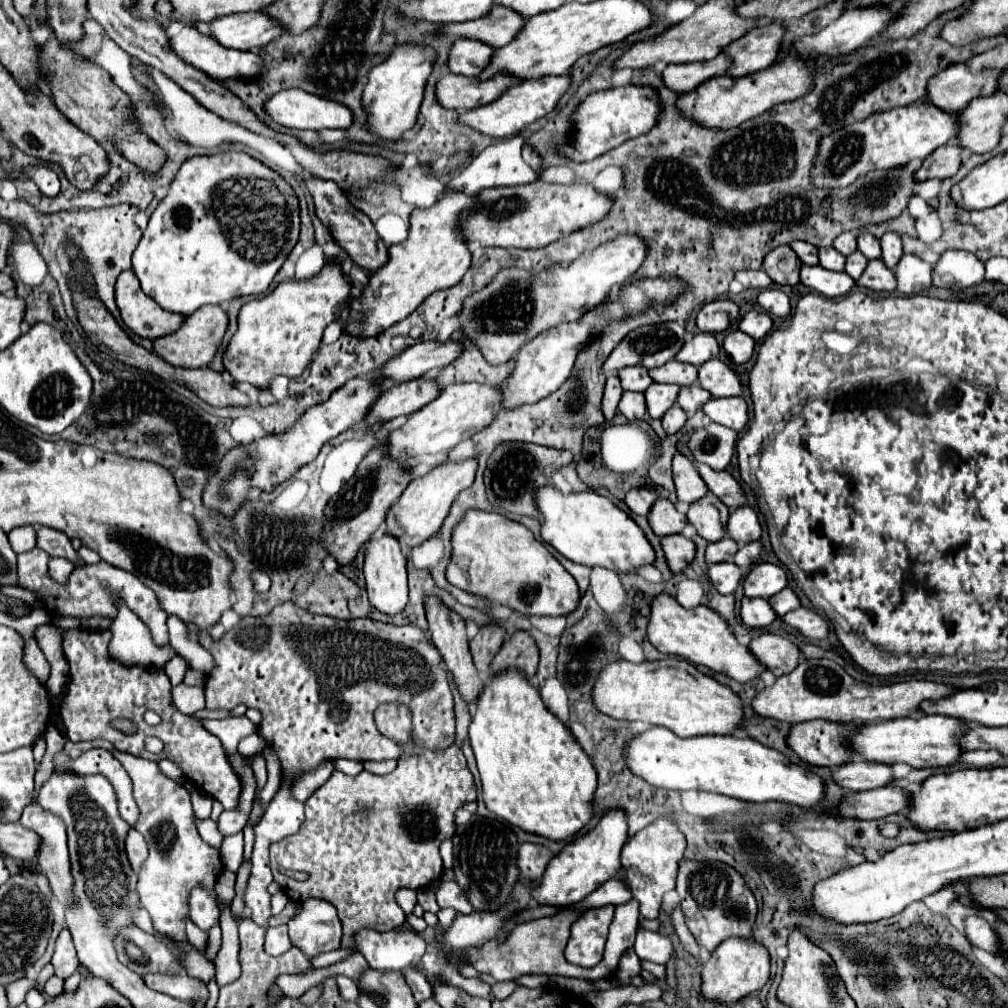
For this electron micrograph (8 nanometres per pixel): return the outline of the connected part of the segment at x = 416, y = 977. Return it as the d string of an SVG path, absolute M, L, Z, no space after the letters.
M415 967L403 969L403 975L405 975L405 981L411 987L413 997L417 1001L425 1001L425 999L431 999L433 997L433 987L429 985L429 981L425 979L425 975L419 969L415 969Z

